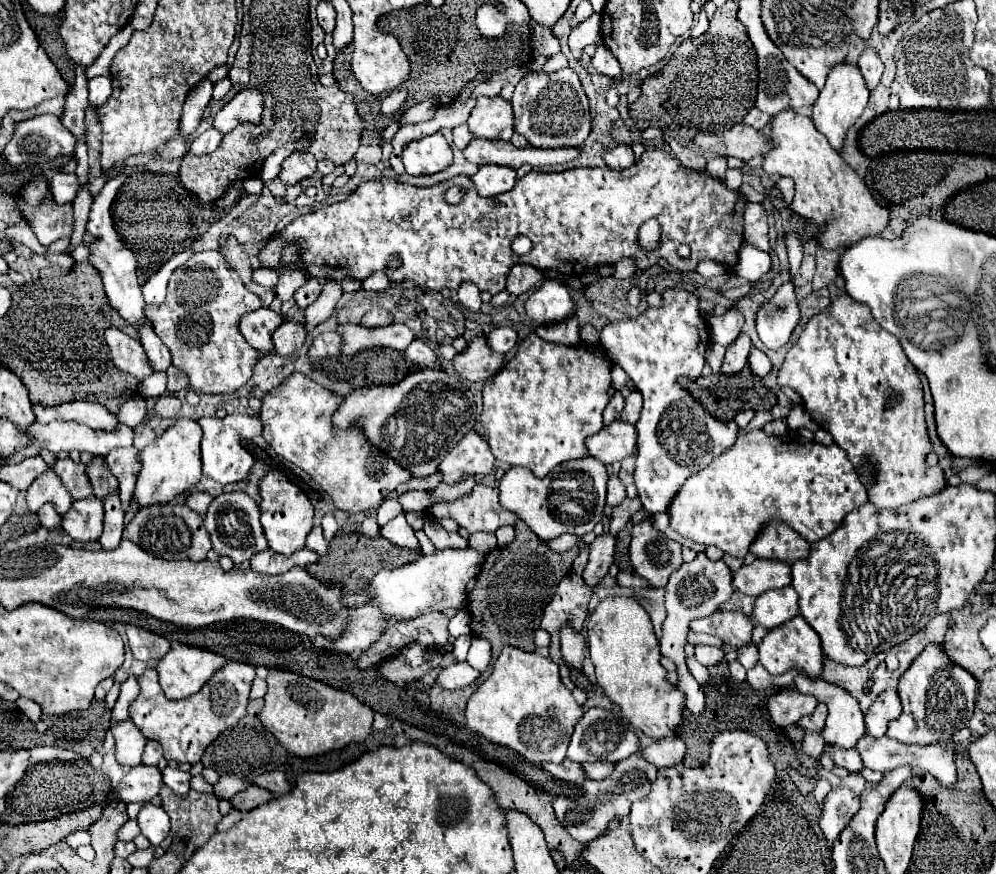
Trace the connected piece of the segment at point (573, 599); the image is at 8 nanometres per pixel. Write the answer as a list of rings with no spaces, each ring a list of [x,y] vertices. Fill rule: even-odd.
[[[570,573],[564,577],[564,581],[558,585],[558,591],[554,599],[548,603],[540,627],[546,629],[552,635],[552,645],[550,645],[550,659],[560,667],[560,679],[562,683],[572,691],[574,683],[570,679],[570,671],[562,661],[560,655],[560,625],[566,621],[574,623],[574,629],[582,629],[582,623],[588,615],[588,601],[592,597],[592,591],[582,583],[582,577],[576,573]]]

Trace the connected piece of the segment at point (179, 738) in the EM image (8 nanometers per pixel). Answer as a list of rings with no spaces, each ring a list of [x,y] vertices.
[[[230,661],[226,663],[210,681],[194,695],[194,699],[172,701],[160,689],[158,671],[146,669],[140,675],[140,695],[130,705],[130,719],[142,731],[146,739],[158,741],[164,747],[164,759],[176,759],[180,763],[196,763],[200,761],[206,747],[228,727],[236,725],[246,713],[246,703],[250,695],[250,685],[256,677],[256,671],[248,663]]]

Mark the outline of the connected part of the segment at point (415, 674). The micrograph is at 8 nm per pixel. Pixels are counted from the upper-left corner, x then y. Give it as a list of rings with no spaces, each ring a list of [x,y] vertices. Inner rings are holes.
[[[394,657],[386,663],[382,663],[380,673],[392,683],[410,683],[410,681],[416,681],[422,675],[426,675],[426,671],[430,671],[430,669],[432,669],[432,661],[426,661],[422,667],[414,669],[404,661],[404,657]]]

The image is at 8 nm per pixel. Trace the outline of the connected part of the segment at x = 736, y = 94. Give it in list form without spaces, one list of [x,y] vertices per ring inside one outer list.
[[[728,1],[710,19],[710,29],[700,37],[688,37],[680,43],[672,59],[656,73],[642,81],[640,97],[630,105],[630,117],[636,121],[660,121],[684,141],[692,141],[698,133],[722,133],[736,123],[742,123],[756,101],[756,53],[746,35],[746,29],[736,19],[736,3]]]

